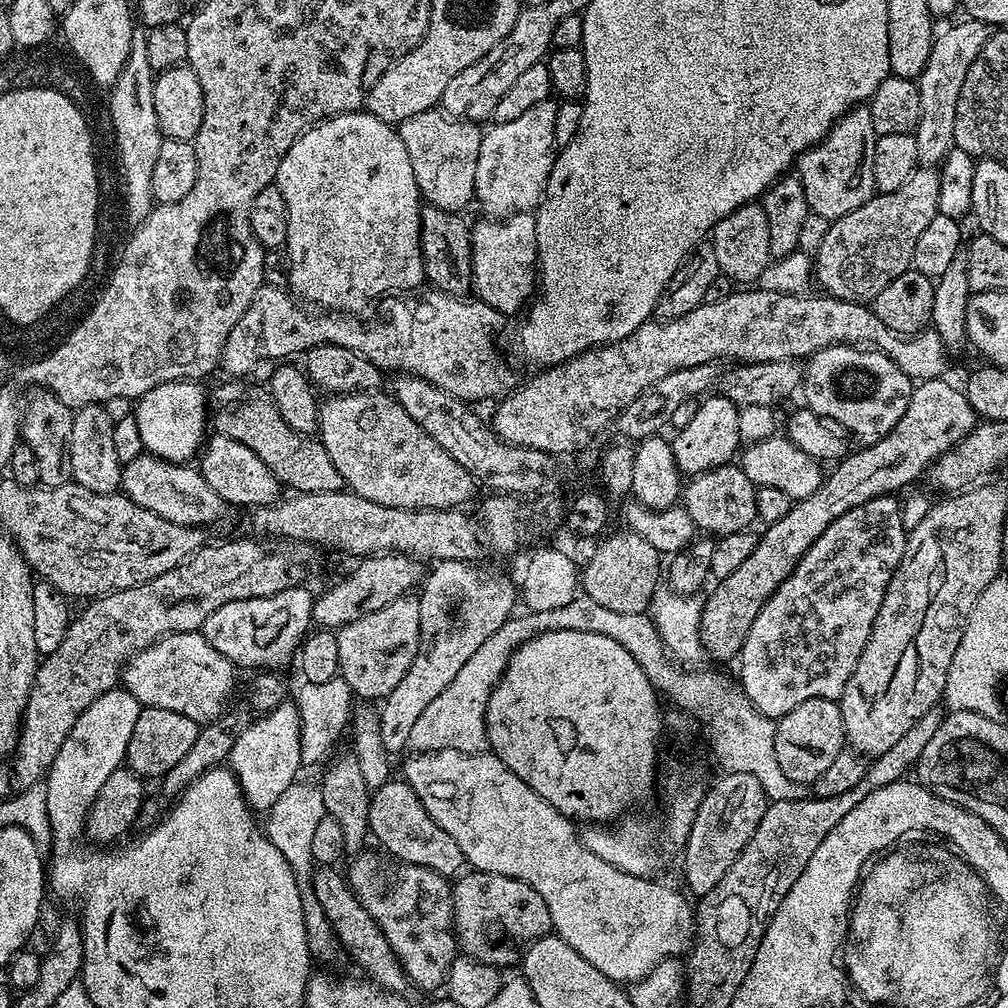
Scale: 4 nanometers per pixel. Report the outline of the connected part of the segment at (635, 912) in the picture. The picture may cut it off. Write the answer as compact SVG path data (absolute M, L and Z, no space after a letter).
M447 748L437 752L412 754L412 757L404 764L402 778L412 787L414 794L418 794L418 798L424 809L430 814L430 818L434 818L434 822L438 822L438 826L442 826L442 830L446 830L446 834L450 834L450 838L454 838L454 842L458 842L465 861L475 871L493 872L510 878L518 878L530 886L534 886L534 890L538 890L538 894L542 894L542 898L550 910L550 918L554 922L572 920L570 943L574 946L574 950L578 950L578 954L582 954L582 958L586 958L586 962L590 962L590 966L594 966L606 978L617 982L641 980L643 976L649 976L663 960L683 957L691 949L696 931L696 918L693 905L691 903L688 905L689 897L683 891L681 891L682 893L675 892L674 889L667 888L664 884L655 884L657 882L655 879L634 876L629 871L610 866L610 862L602 862L602 858L598 858L598 854L594 854L584 845L583 839L578 835L577 825L558 810L554 810L554 806L550 806L550 802L546 802L538 794L534 794L534 790L530 790L530 786L526 786L526 782L522 782L522 778L518 778L518 774L509 770L506 762L499 760L491 751L459 752L453 748Z

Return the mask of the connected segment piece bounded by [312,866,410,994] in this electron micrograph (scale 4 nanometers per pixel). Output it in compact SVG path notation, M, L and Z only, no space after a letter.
M320 866L315 869L312 878L314 895L328 915L332 928L335 932L335 939L348 947L348 952L368 971L367 979L385 992L395 992L397 994L407 993L410 988L408 975L404 972L404 967L398 962L394 950L386 942L382 930L374 923L364 907L358 903L353 896L347 879L343 875L336 873L337 869L332 866Z

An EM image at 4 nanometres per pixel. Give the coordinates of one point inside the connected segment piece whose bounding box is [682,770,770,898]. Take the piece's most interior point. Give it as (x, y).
(728, 816)

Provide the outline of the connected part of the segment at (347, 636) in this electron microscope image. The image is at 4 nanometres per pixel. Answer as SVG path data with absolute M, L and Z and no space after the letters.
M402 595L381 609L343 625L336 632L338 638L339 675L346 682L349 693L364 702L380 702L398 686L411 663L419 654L420 601Z

